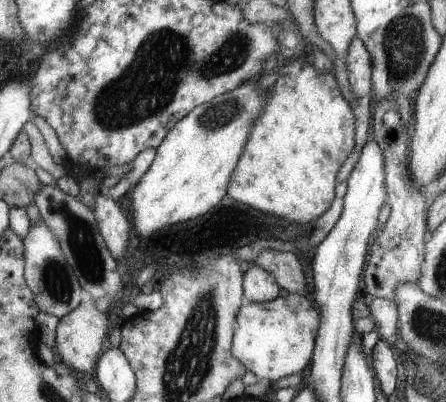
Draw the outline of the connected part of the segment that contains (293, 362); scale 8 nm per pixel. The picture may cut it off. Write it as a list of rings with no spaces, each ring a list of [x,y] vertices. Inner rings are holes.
[[[288,293],[266,302],[245,302],[234,324],[232,354],[259,380],[277,382],[282,376],[302,373],[310,364],[320,316],[307,296]]]

